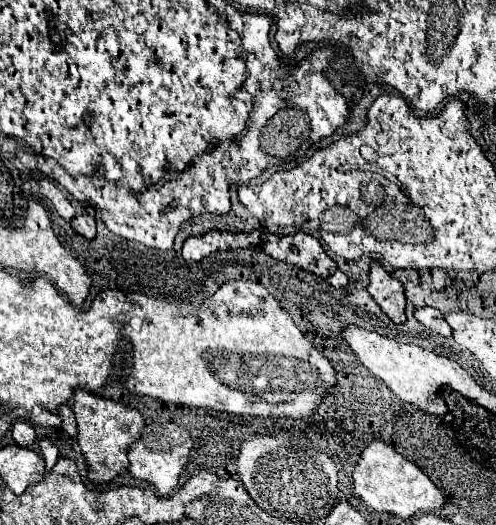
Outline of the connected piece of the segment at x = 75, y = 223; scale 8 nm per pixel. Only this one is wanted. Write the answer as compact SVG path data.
M86 211L86 213L78 213L72 221L72 227L76 233L84 235L86 239L94 239L96 237L96 223L94 223L94 213Z

